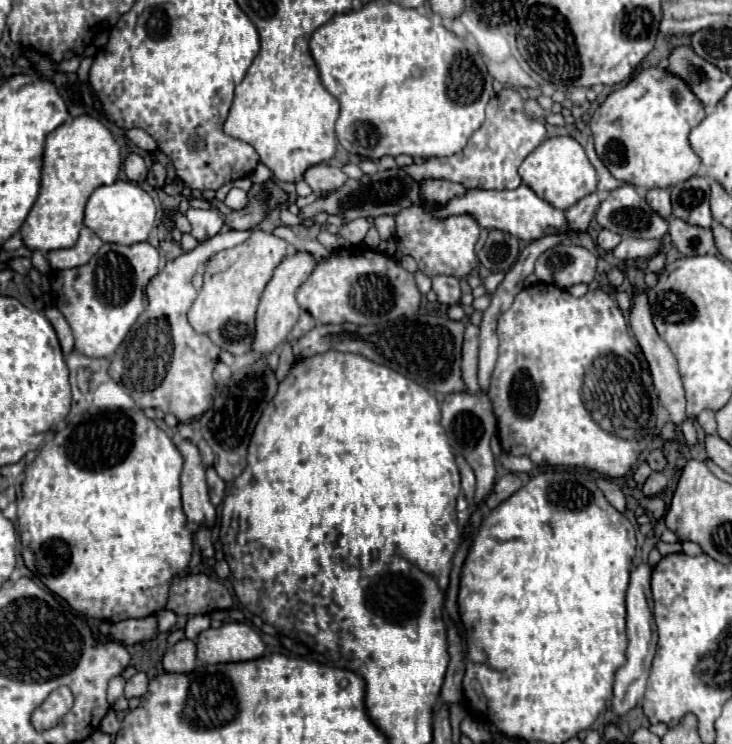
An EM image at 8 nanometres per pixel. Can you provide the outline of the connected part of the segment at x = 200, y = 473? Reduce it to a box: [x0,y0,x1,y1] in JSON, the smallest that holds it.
[178,441,216,529]

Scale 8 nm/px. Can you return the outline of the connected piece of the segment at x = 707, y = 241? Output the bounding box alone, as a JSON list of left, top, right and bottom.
[668,219,714,257]

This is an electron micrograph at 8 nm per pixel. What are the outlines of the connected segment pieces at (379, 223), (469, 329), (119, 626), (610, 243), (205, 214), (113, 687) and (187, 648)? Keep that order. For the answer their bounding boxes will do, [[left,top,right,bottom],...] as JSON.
[[374,215,394,239],[462,321,480,393],[112,615,156,645],[598,229,622,251],[184,207,224,241],[108,675,126,705],[162,639,196,673]]

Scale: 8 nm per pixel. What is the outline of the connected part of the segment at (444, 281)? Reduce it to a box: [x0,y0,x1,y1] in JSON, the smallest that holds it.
[432,277,460,305]

